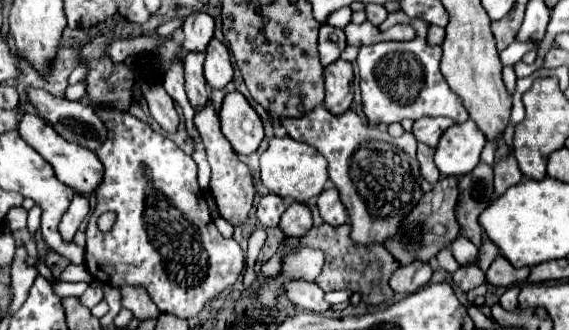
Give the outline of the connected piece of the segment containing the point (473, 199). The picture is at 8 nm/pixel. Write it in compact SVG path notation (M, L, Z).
M481 161L471 173L459 177L459 191L461 195L457 207L457 221L461 225L461 235L481 247L483 239L477 217L493 195L493 167Z

